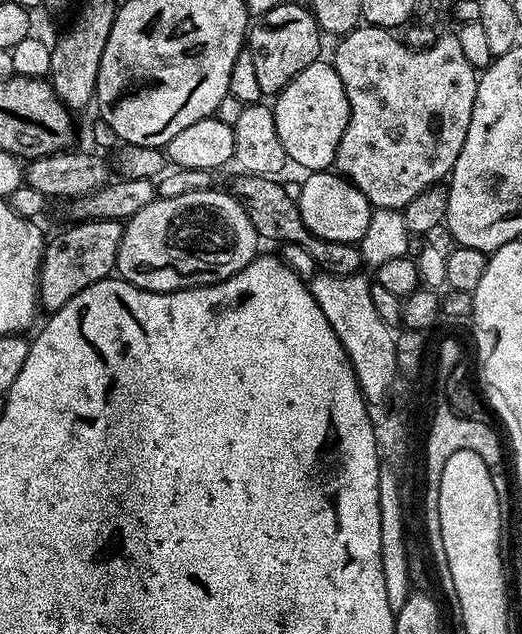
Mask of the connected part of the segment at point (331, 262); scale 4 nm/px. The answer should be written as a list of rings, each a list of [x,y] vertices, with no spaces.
[[[236,174],[232,185],[230,185],[230,191],[242,206],[242,210],[246,210],[246,218],[250,218],[261,241],[273,240],[276,246],[297,244],[304,247],[310,253],[310,258],[314,258],[317,269],[321,273],[348,276],[359,273],[365,267],[363,256],[355,243],[326,241],[316,237],[307,228],[303,222],[297,200],[286,194],[279,179],[270,176]]]

